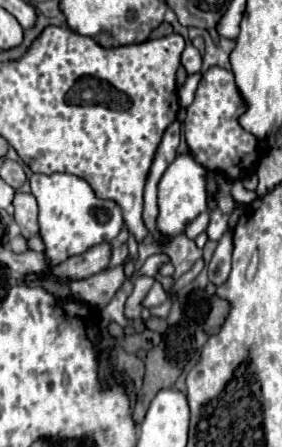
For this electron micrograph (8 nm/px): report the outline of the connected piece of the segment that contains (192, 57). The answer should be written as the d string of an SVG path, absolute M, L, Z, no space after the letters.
M191 43L183 51L183 67L185 67L187 75L193 75L193 73L201 71L201 55Z

